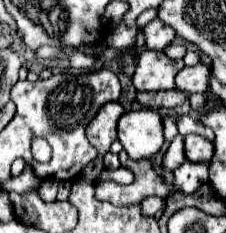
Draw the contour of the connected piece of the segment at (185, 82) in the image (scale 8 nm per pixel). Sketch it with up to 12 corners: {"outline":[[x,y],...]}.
{"outline":[[198,63],[176,75],[176,89],[204,93],[210,67]]}

